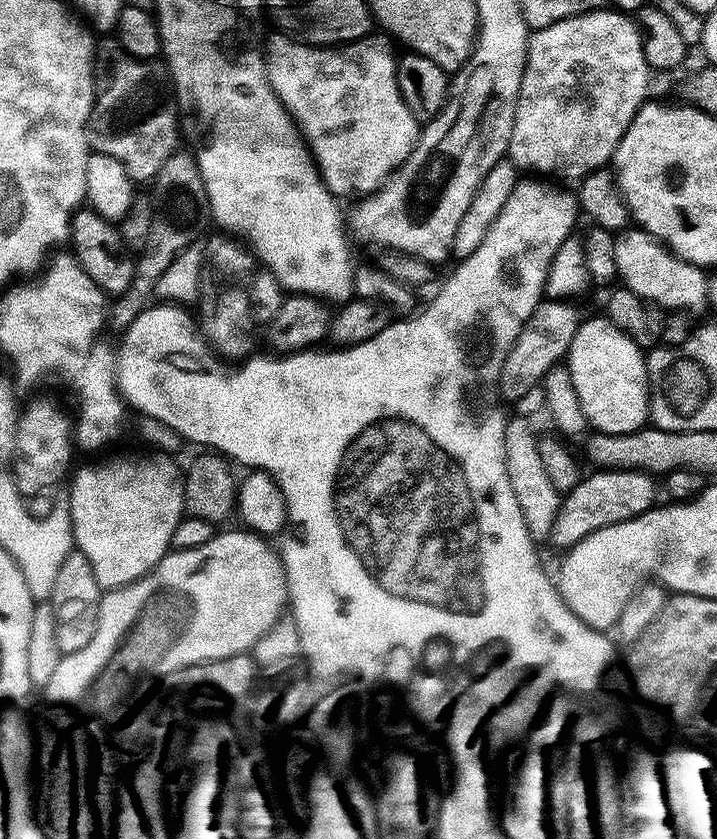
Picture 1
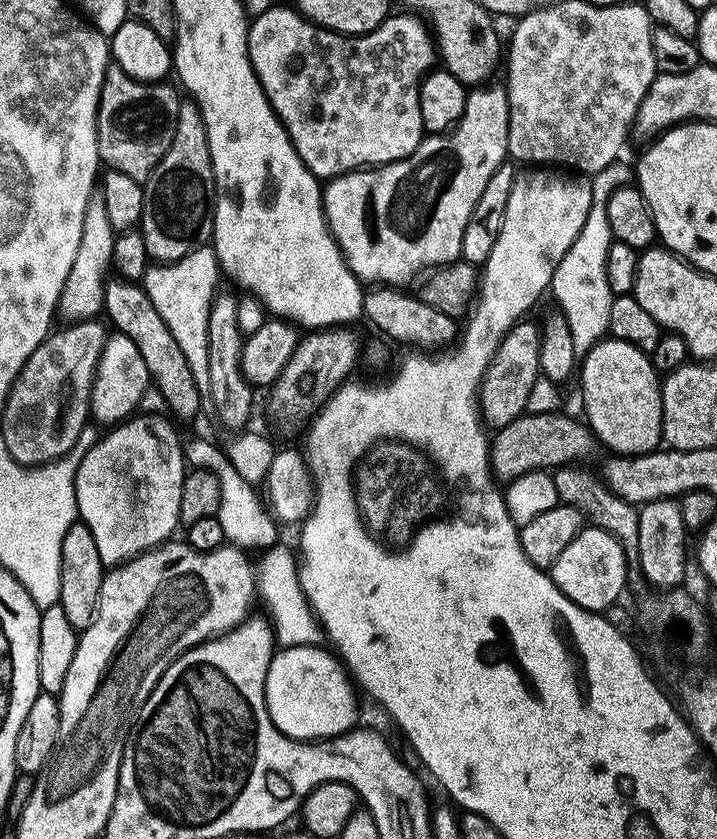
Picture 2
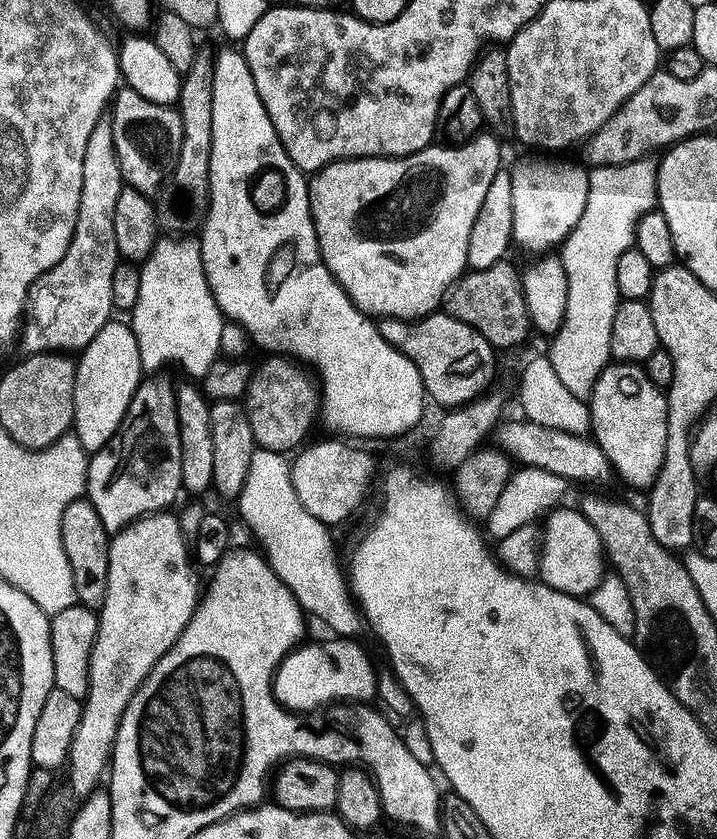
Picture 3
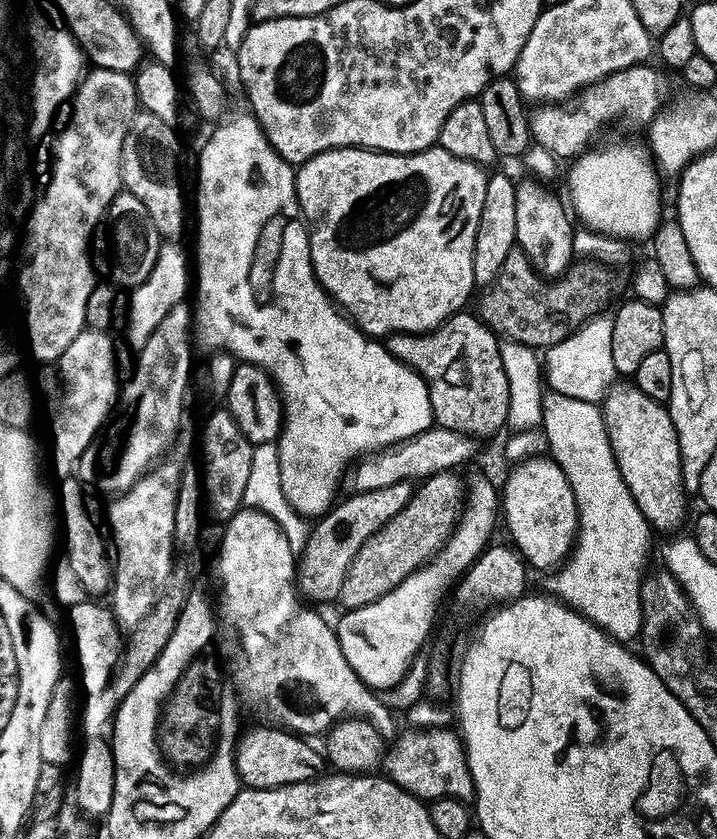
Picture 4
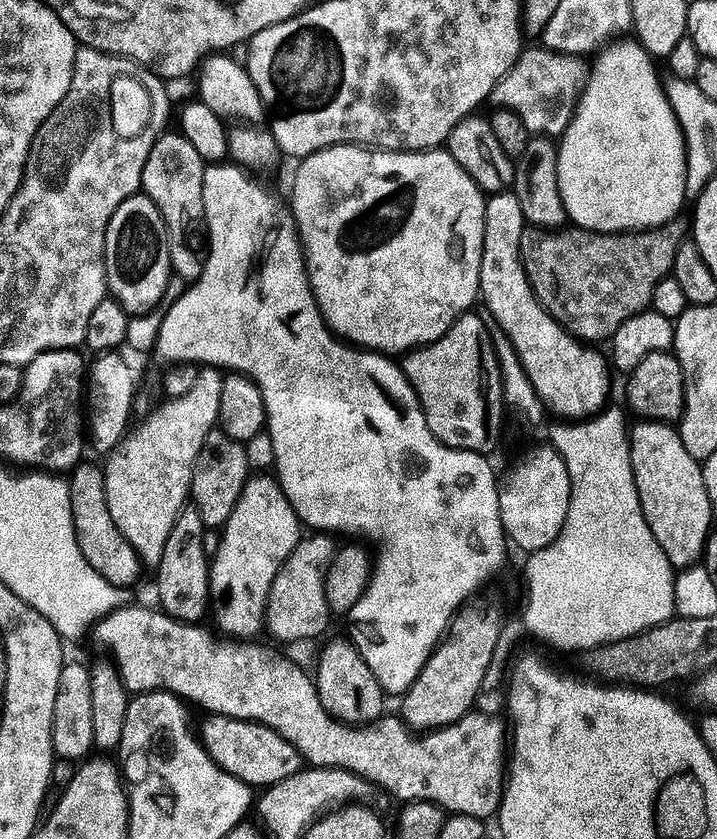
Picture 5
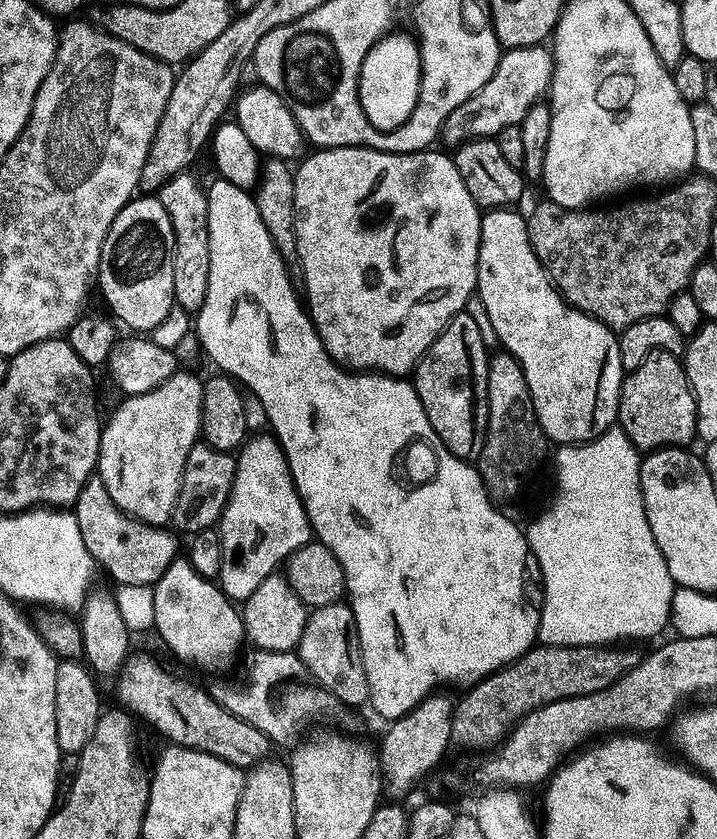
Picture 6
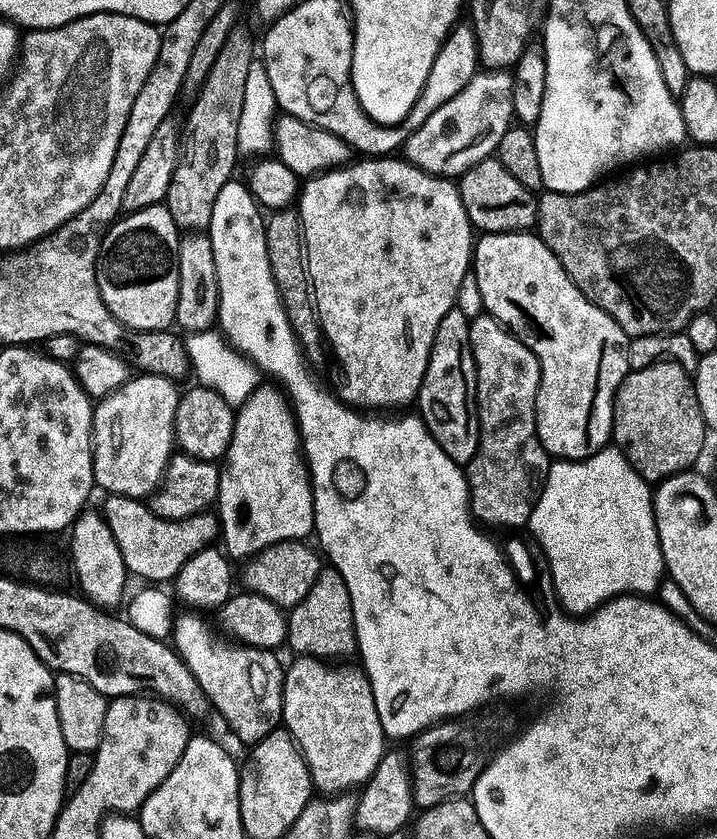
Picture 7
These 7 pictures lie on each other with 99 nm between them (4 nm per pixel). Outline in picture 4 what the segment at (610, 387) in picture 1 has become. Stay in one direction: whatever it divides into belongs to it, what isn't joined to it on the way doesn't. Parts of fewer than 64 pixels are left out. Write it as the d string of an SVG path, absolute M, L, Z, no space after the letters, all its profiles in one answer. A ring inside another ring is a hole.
M632 382L617 383L602 407L618 470L634 502L638 502L638 510L642 510L657 533L679 533L676 531L683 526L688 516L690 496L684 486L678 430L674 430L674 422L667 407L642 394L642 390Z

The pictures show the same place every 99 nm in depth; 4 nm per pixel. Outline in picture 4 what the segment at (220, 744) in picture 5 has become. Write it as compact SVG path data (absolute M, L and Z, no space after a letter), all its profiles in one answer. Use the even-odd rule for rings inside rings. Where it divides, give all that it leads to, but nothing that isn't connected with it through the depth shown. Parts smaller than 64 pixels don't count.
M256 728L253 732L245 731L238 744L236 768L240 771L240 779L247 787L254 790L274 790L299 784L315 784L326 772L326 756L323 751L315 748L315 743L293 734L282 732L276 728Z

